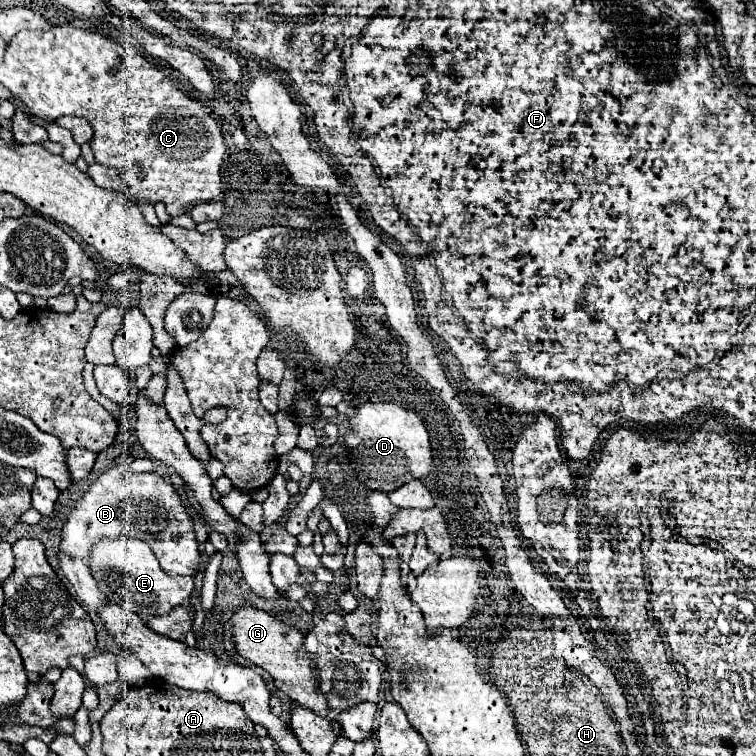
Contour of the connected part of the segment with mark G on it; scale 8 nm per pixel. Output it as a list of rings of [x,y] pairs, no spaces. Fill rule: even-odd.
[[[254,607],[238,609],[232,617],[232,625],[236,649],[244,659],[252,661],[256,667],[266,669],[272,675],[274,685],[292,701],[298,701],[302,707],[310,707],[320,717],[328,717],[330,709],[326,705],[326,697],[318,689],[318,671],[304,649],[304,635],[298,629],[278,623],[272,613]]]

